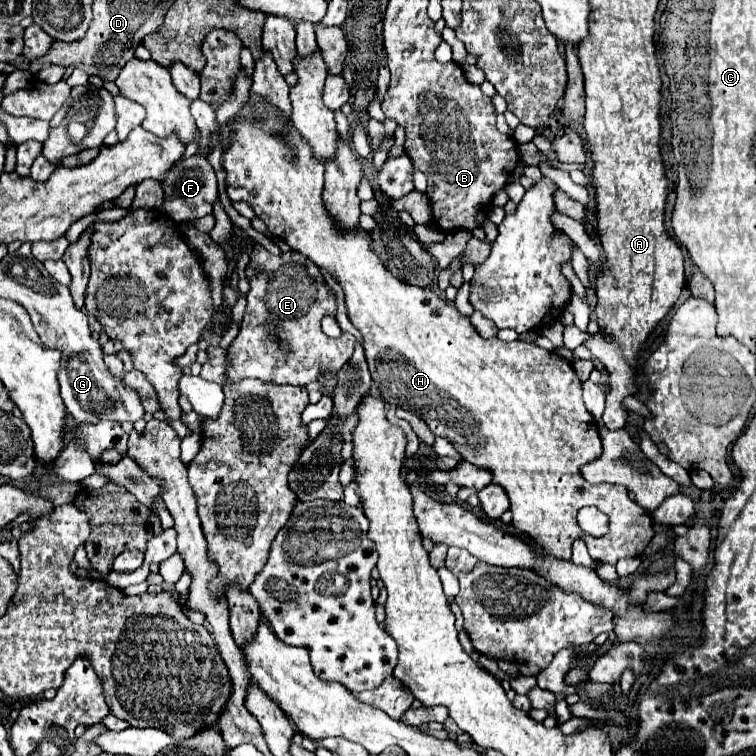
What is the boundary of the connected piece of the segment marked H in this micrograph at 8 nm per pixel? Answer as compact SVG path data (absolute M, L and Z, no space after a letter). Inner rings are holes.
M266 98L254 104L248 100L238 112L222 166L226 170L230 200L246 202L266 224L268 232L314 260L316 266L344 290L348 318L362 332L362 346L372 382L380 396L386 402L424 418L428 428L436 436L446 438L466 462L492 470L492 482L500 484L510 498L516 534L528 534L538 546L562 560L570 558L572 542L576 538L582 538L590 556L604 564L616 564L620 558L632 558L644 552L654 536L650 512L630 500L624 486L610 486L608 482L590 484L580 474L584 464L594 462L602 454L602 442L598 424L582 402L580 378L568 360L534 342L502 342L496 336L482 338L470 318L464 318L454 304L444 302L434 290L408 286L394 278L372 250L372 236L368 230L358 226L354 230L342 230L332 214L328 214L322 202L324 164L316 162L312 146L298 136L292 122L282 116L280 110L274 110ZM590 504L610 518L610 530L602 538L584 534L576 522L578 510Z

